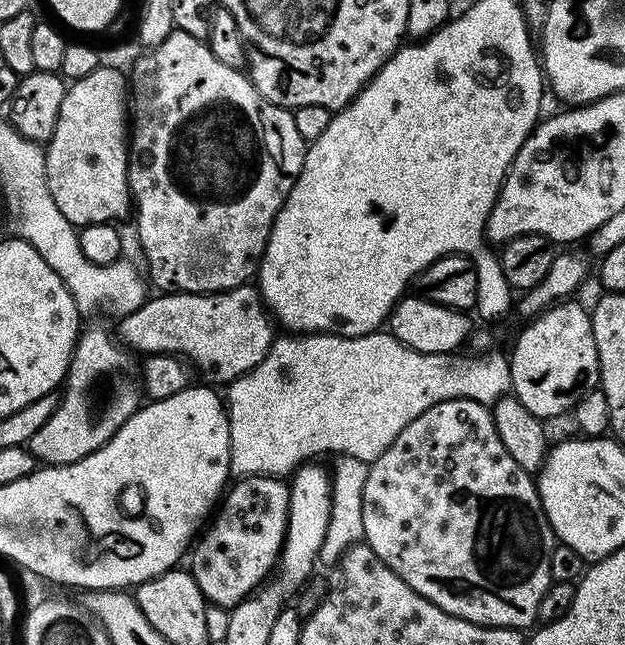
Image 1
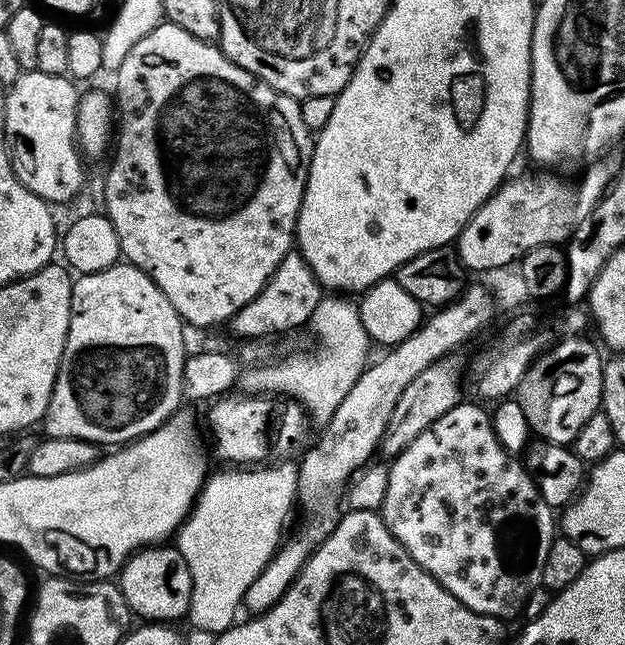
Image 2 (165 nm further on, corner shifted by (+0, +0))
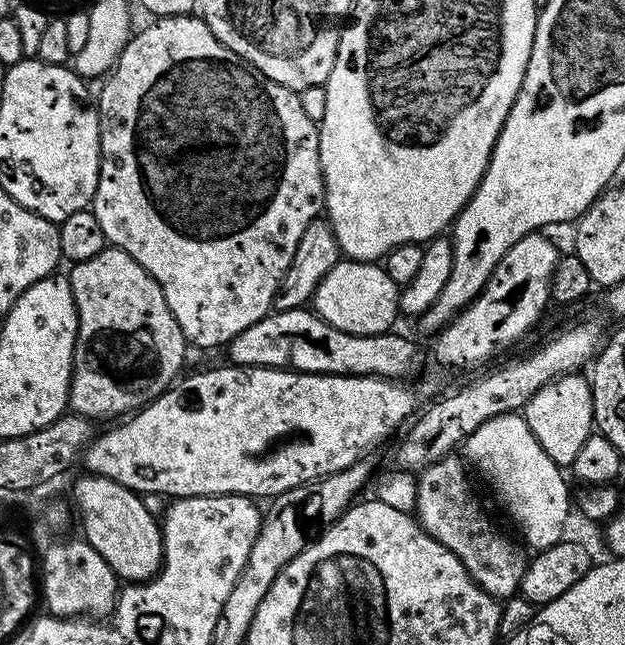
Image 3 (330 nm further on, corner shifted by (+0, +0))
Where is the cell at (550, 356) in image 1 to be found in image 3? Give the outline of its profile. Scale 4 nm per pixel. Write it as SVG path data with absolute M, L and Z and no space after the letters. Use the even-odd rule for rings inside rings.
M584 374L559 376L528 399L522 415L534 438L538 438L542 450L550 454L552 461L561 466L571 466L574 458L578 458L578 450L582 450L582 442L586 442L586 438L594 432L592 385L589 377Z

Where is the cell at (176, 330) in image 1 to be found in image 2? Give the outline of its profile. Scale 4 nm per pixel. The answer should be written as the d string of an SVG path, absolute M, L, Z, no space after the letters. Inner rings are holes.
M293 250L282 258L282 262L276 268L276 273L268 279L268 285L238 314L234 314L230 321L230 329L236 336L241 336L241 341L263 340L268 336L276 336L279 332L292 332L311 321L314 309L318 302L326 294L325 289L318 282L314 270L310 270L307 262L300 257L299 251Z

